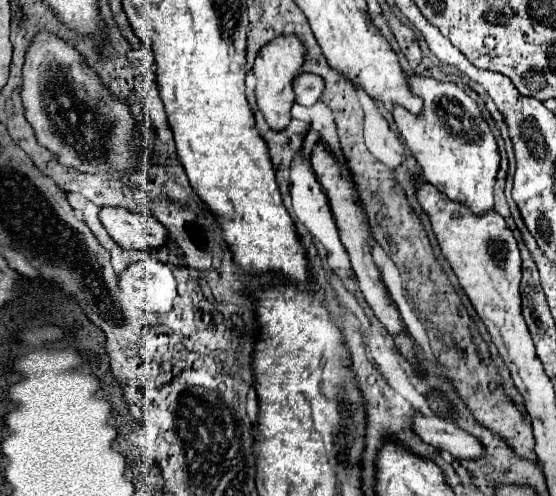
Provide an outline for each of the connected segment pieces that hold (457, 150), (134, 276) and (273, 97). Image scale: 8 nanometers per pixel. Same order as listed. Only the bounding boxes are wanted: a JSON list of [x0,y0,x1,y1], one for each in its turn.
[[392,76,500,214],[118,258,178,314],[254,36,304,130]]

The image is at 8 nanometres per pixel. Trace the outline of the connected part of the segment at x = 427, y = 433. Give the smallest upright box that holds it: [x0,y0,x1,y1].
[412,412,482,458]

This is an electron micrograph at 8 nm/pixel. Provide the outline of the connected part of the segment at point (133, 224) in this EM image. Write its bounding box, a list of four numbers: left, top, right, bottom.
[100,206,168,250]

